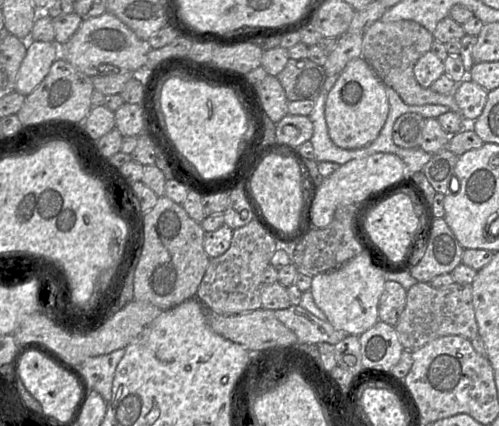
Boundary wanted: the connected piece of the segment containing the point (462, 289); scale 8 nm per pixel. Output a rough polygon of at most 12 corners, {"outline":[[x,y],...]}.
{"outline":[[417,282],[395,329],[409,351],[479,334],[471,284]]}

